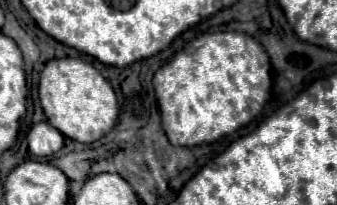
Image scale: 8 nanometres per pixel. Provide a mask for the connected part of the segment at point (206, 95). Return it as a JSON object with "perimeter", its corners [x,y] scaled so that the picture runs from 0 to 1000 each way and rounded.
{"perimeter":[[[599,166],[457,361],[481,624],[516,712],[629,702],[760,576],[801,459],[801,283],[736,166]]]}

